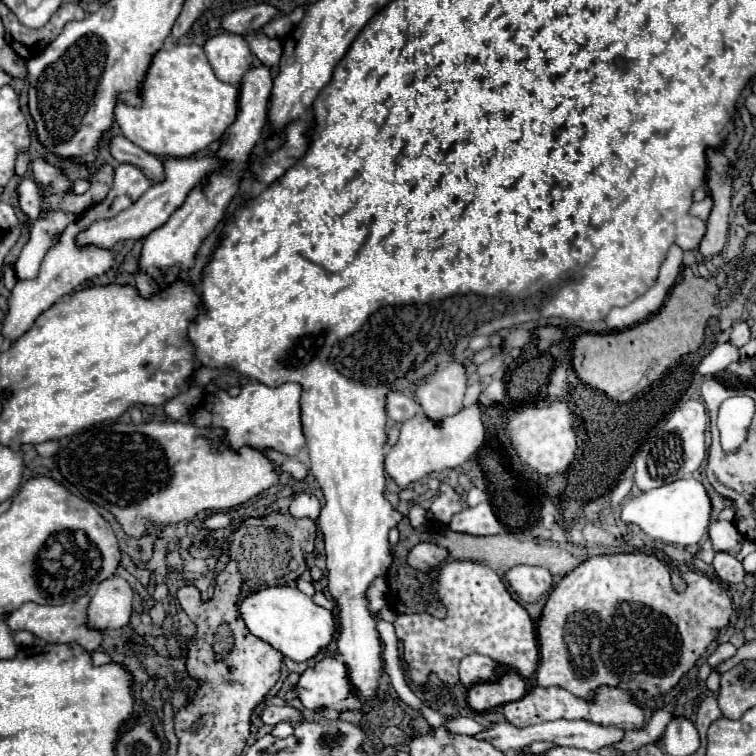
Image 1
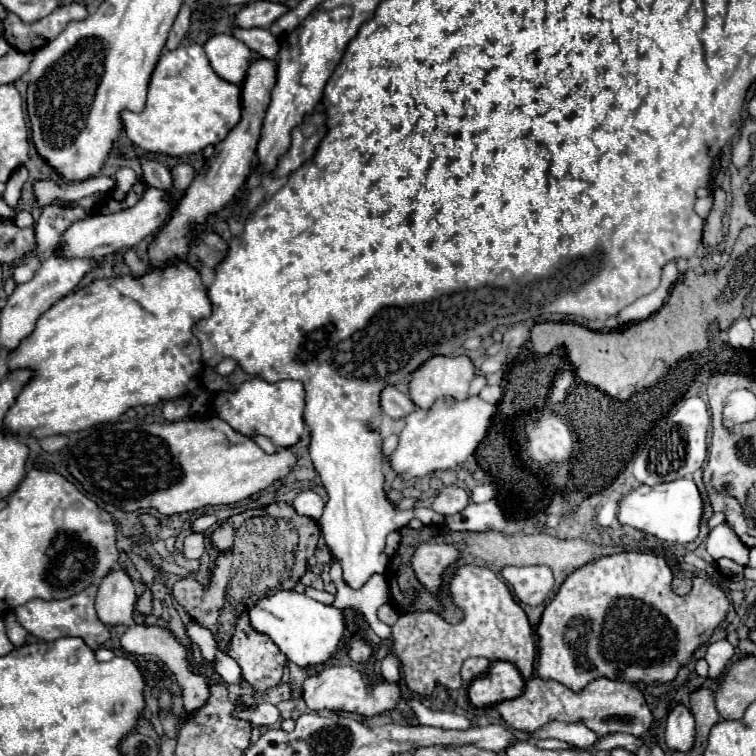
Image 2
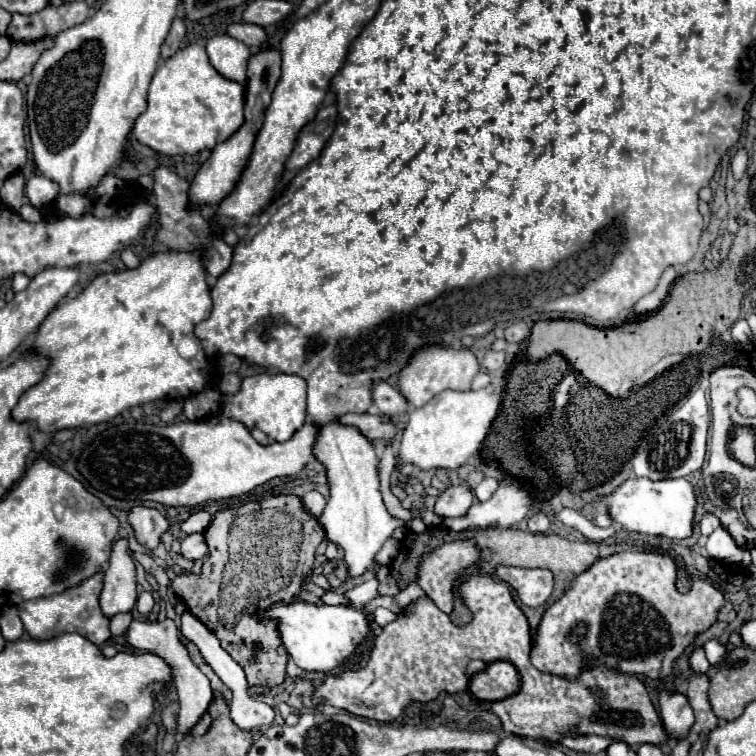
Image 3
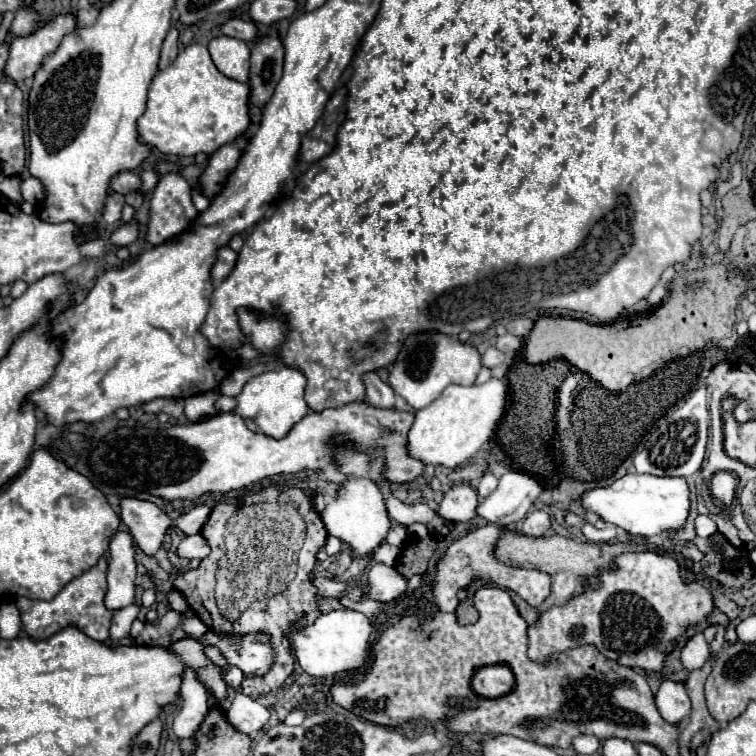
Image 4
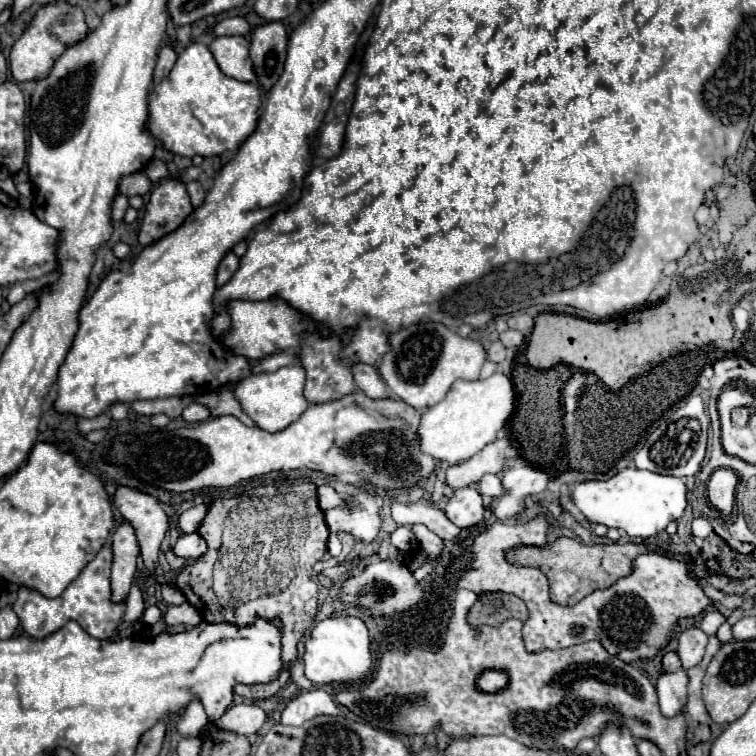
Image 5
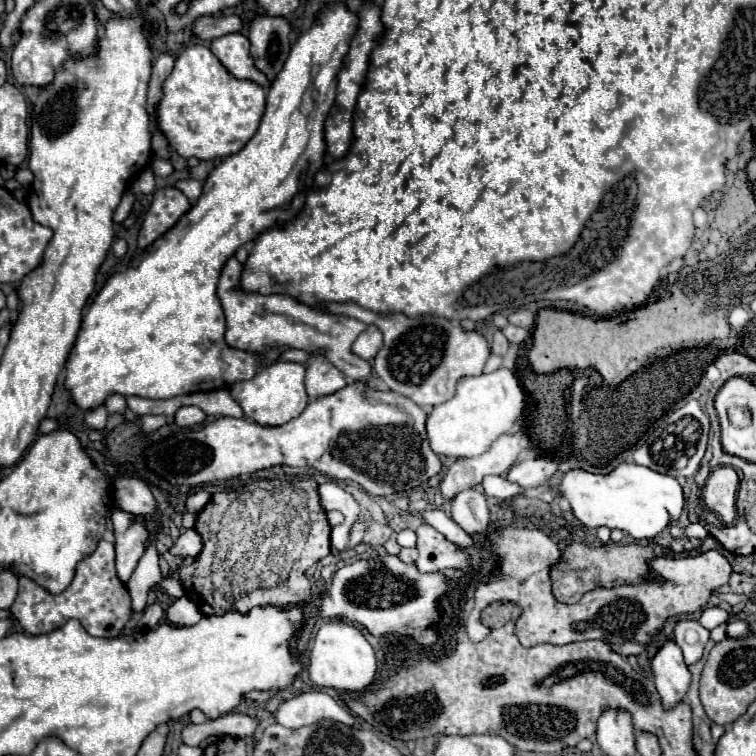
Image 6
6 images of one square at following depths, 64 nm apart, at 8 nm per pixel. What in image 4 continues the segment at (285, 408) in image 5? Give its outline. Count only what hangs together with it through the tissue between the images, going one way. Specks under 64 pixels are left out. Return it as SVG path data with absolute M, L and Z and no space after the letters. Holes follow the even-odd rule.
M282 366L272 372L264 372L260 376L250 378L242 392L236 396L236 410L234 414L242 418L252 418L258 428L272 436L272 438L282 438L288 434L288 430L308 414L308 404L304 402L304 386L306 386L306 376L292 366Z

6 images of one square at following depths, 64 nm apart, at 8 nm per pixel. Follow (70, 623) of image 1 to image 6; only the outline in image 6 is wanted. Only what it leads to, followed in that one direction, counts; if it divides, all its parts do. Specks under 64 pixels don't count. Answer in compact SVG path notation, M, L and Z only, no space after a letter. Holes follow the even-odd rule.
M100 540L96 550L78 562L72 584L60 594L50 594L32 578L20 576L18 598L14 600L10 612L28 634L46 634L64 626L66 620L76 618L92 636L104 636L104 638L118 636L126 626L126 622L132 618L132 600L126 586L116 574L114 542Z

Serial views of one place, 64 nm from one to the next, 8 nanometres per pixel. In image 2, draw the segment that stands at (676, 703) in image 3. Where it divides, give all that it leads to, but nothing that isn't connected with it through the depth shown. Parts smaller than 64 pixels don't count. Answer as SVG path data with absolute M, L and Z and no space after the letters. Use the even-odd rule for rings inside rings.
M682 702L666 716L666 744L670 750L688 750L694 744L694 716Z

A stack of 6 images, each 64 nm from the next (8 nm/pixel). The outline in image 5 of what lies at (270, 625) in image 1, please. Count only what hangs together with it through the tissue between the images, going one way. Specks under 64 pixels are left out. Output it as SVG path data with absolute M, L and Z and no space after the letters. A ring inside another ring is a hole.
M332 616L328 620L318 622L312 628L310 638L306 640L304 664L306 664L306 678L312 680L314 684L362 682L364 676L372 672L374 664L366 624L360 618L342 618L342 616Z

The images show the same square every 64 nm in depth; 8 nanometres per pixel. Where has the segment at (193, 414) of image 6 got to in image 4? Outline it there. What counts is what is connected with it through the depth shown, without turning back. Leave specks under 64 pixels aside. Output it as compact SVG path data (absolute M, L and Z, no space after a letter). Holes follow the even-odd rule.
M208 392L208 394L200 394L200 396L192 396L186 400L186 408L184 414L190 422L200 422L206 420L210 416L216 414L214 410L214 402L216 402L218 392Z

